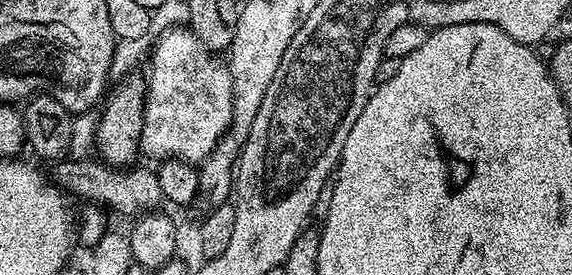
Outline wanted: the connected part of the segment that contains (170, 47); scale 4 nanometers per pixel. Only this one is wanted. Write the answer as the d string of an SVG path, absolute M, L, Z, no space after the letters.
M186 26L173 28L156 41L151 51L151 64L145 70L147 96L143 102L143 128L139 138L139 150L144 156L147 154L154 161L182 159L192 165L198 165L209 157L211 150L231 128L233 117L231 68L219 59L222 58L201 45L199 38Z

